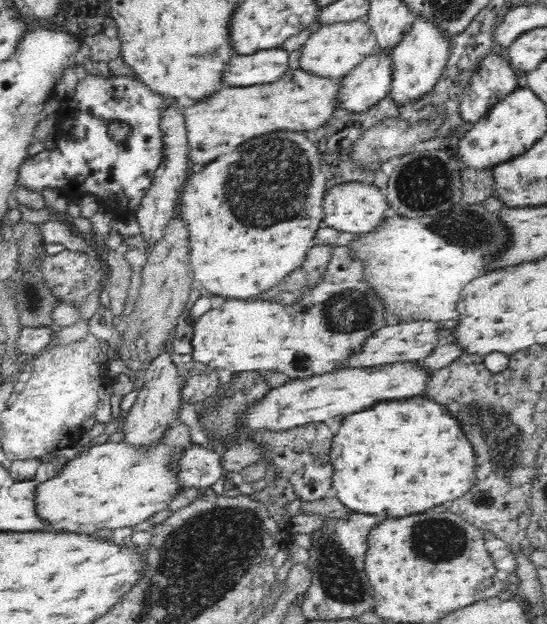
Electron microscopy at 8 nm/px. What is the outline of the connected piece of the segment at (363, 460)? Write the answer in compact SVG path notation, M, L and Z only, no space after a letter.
M416 396L404 400L382 401L372 406L370 409L363 412L356 412L347 415L342 422L335 428L335 436L333 438L329 457L332 463L332 494L331 502L342 511L349 511L353 513L376 514L376 516L410 516L410 514L418 514L424 512L432 506L438 506L446 500L454 500L454 498L462 497L472 489L472 484L475 480L476 470L476 455L474 454L474 447L471 440L468 439L461 421L452 415L450 409L446 404L440 404L438 401L432 400L426 396Z

